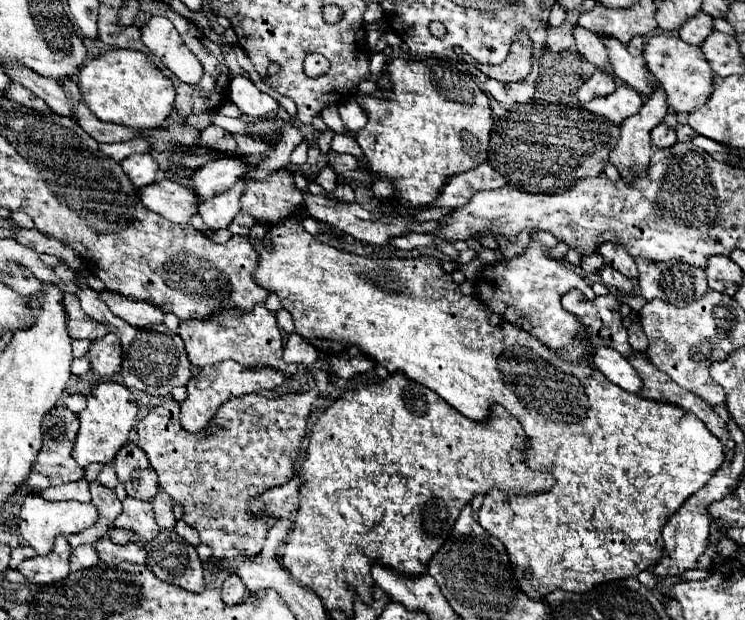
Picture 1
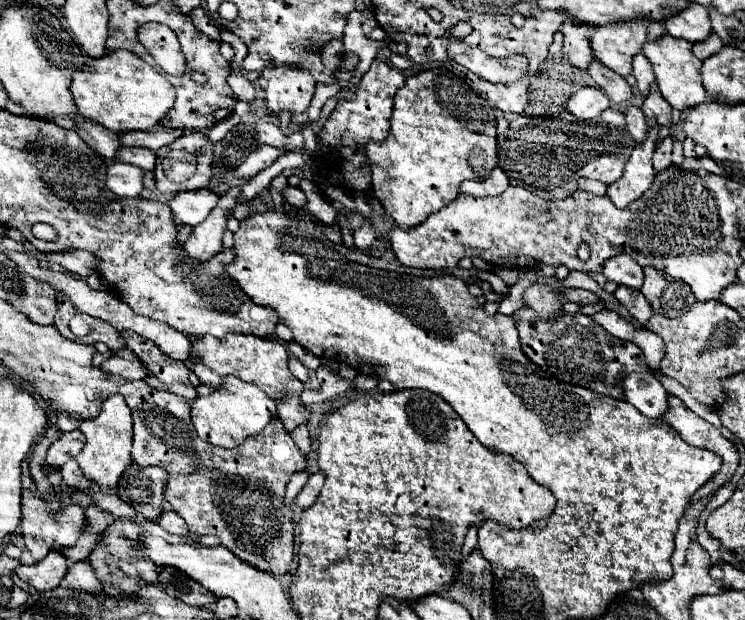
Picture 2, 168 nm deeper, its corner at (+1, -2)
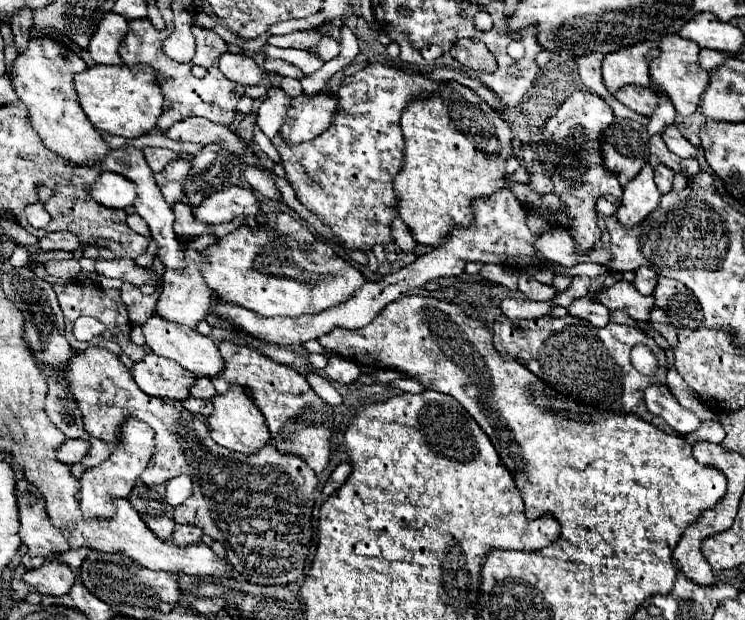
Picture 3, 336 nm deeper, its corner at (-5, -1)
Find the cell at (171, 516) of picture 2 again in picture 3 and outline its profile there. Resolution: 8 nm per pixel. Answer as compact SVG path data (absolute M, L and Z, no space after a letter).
M176 526L176 532L172 536L172 542L176 546L190 546L190 544L198 544L202 542L202 530L198 530L196 526Z

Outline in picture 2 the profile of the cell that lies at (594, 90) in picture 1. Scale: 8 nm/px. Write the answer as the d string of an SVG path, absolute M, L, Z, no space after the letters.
M580 87L566 105L566 109L580 119L594 119L608 107L610 99L600 87Z

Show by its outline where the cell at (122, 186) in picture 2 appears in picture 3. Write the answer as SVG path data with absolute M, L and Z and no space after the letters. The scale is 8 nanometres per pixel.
M102 172L94 186L88 188L88 194L94 202L106 208L126 208L134 204L134 186L112 172Z

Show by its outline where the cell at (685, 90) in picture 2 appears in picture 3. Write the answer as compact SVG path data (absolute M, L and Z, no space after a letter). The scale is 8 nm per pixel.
M670 34L660 40L658 48L660 48L660 56L650 62L652 84L656 86L656 90L660 94L670 98L670 102L678 114L682 114L682 116L694 114L696 108L700 106L700 98L702 98L702 94L708 86L708 78L710 78L708 72L702 70L702 66L698 62L698 46L692 44L690 40L680 38L678 34Z

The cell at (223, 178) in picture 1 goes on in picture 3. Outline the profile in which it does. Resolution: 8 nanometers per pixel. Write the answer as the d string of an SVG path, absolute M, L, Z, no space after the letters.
M318 92L312 98L300 94L292 98L280 134L286 142L308 142L320 136L334 122L338 110L340 104L336 92Z

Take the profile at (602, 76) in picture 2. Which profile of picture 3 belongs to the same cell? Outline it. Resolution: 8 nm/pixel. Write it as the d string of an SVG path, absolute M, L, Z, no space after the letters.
M626 86L626 90L618 90L618 94L614 94L614 96L622 104L626 104L628 108L636 110L642 116L652 116L652 112L658 108L658 96L650 88Z

